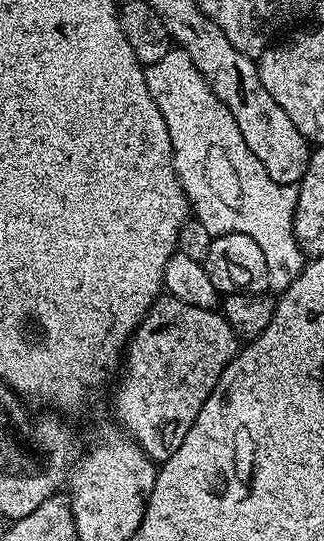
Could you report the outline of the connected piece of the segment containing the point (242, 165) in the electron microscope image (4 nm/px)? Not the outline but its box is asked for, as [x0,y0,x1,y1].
[144,47,304,295]

